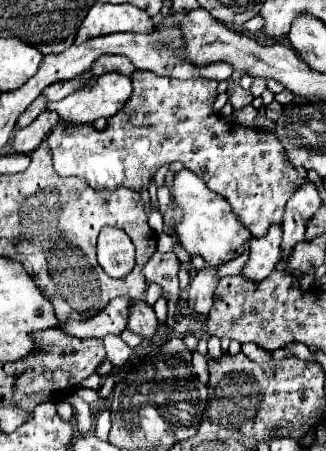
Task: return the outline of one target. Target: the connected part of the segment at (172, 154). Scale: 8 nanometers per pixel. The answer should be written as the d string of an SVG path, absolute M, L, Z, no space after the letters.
M138 70L132 76L134 92L130 100L126 102L126 108L116 112L108 128L96 130L92 124L59 125L50 132L46 138L52 154L54 154L54 170L60 176L80 176L84 178L92 188L108 188L114 190L118 186L128 186L132 190L140 190L148 184L150 176L162 166L180 160L184 168L192 170L196 176L200 176L208 188L212 188L216 194L224 196L228 204L234 208L234 214L238 220L250 230L254 238L266 236L268 228L272 224L280 224L284 216L284 206L288 198L294 194L294 190L304 184L306 170L304 168L292 168L284 156L282 144L276 140L272 132L266 130L232 130L230 124L222 122L218 114L212 110L212 102L218 96L216 80L208 78L194 78L194 80L174 80L166 76L154 76L154 72Z

